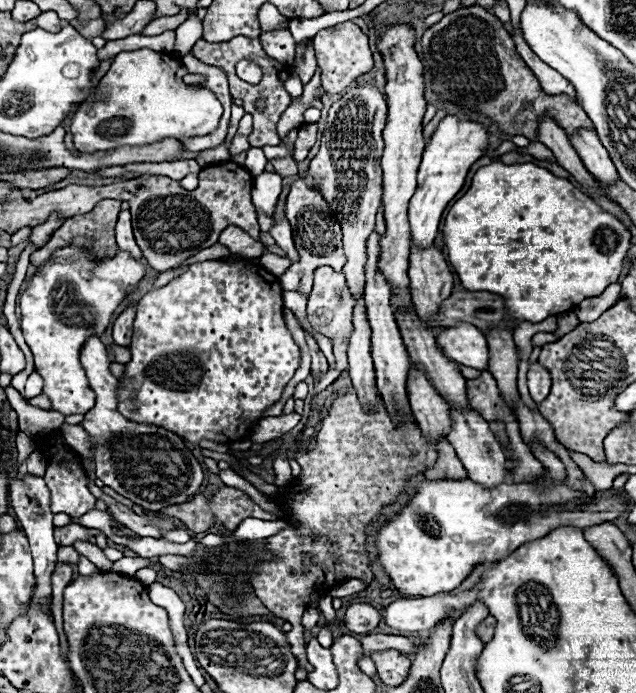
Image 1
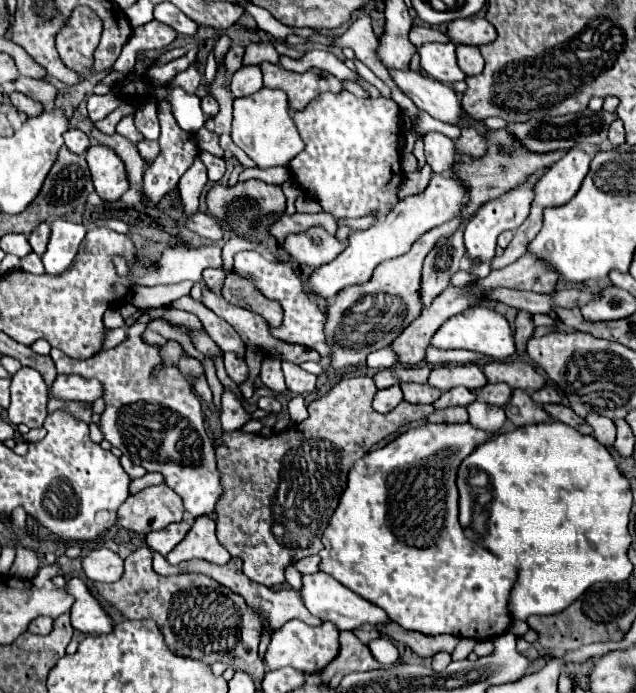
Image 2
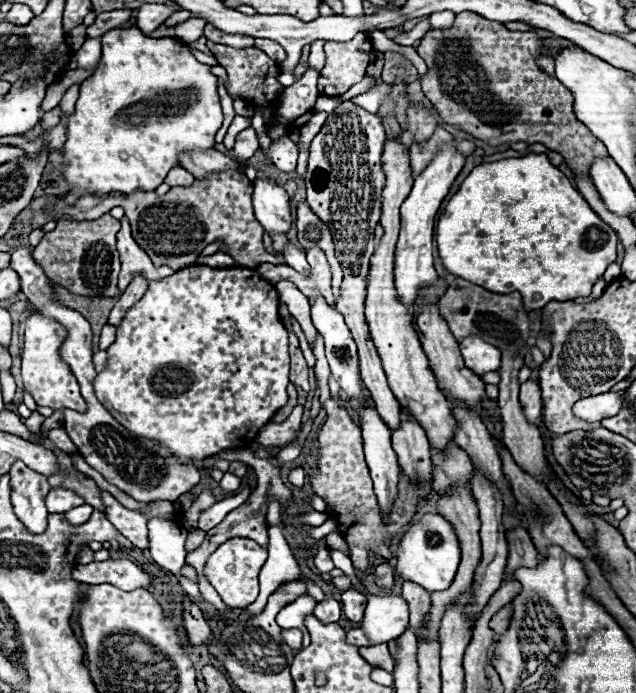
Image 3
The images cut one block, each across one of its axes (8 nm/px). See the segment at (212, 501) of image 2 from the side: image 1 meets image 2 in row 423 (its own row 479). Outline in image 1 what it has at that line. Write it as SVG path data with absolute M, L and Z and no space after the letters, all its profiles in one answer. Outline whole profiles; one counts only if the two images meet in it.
M98 336L86 338L80 350L80 364L86 370L88 386L96 394L96 404L84 414L80 426L86 430L94 446L96 476L118 494L130 498L132 502L156 512L160 508L182 504L190 494L196 494L204 482L204 472L192 452L186 448L184 440L166 432L164 428L154 428L150 424L134 424L116 412L116 392L118 380L110 374L108 350Z

